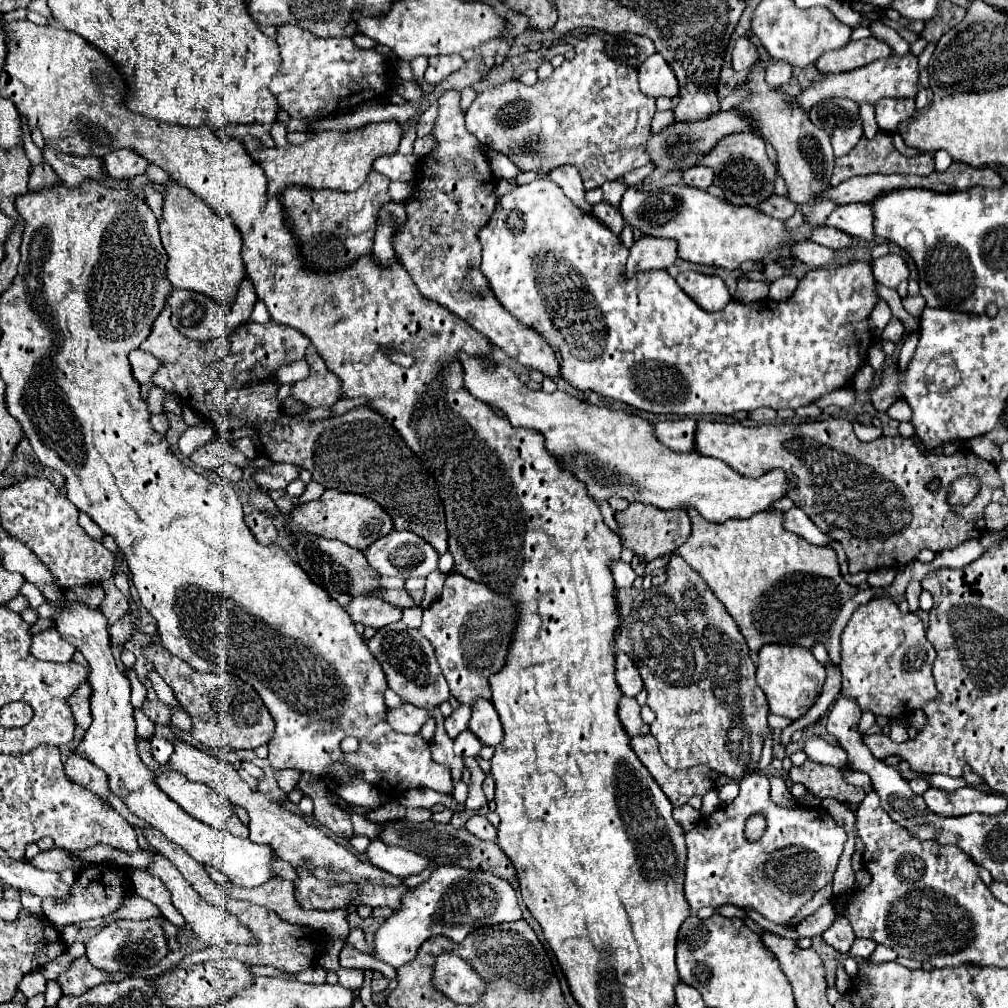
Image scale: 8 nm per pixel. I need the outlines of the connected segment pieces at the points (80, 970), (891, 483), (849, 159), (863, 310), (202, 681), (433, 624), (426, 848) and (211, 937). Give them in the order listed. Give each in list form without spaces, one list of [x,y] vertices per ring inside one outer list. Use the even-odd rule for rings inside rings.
[[[79,957],[55,981],[59,983],[63,995],[83,995],[85,991],[89,991],[95,985],[101,985],[101,983],[119,983],[119,981],[123,981],[127,977],[129,975],[121,973],[121,971],[117,971],[117,973],[99,971],[85,957]]]
[[[829,417],[823,421],[791,423],[791,425],[759,425],[745,427],[739,423],[721,423],[701,419],[695,435],[697,453],[725,461],[737,473],[745,477],[759,477],[771,469],[783,469],[791,487],[791,497],[797,507],[801,507],[809,519],[831,539],[839,541],[849,559],[849,573],[875,571],[881,567],[903,567],[917,559],[921,549],[931,549],[941,553],[945,549],[955,549],[957,545],[983,537],[987,533],[983,511],[991,501],[995,487],[1003,487],[997,467],[967,449],[957,451],[947,457],[943,453],[925,453],[913,439],[905,437],[879,437],[871,443],[863,443],[853,433],[853,425],[841,417]],[[961,475],[979,475],[983,489],[965,507],[953,507],[947,503],[949,485]]]
[[[879,131],[875,135],[875,139],[861,139],[847,155],[839,157],[835,161],[835,171],[833,171],[833,183],[839,185],[841,181],[853,177],[853,175],[869,175],[869,173],[901,173],[901,175],[909,175],[909,173],[915,173],[915,175],[929,175],[935,171],[935,163],[933,163],[933,157],[927,155],[927,153],[921,153],[917,157],[905,157],[901,155],[895,147],[893,147],[893,139],[889,133],[885,131]]]
[[[549,177],[535,179],[527,185],[521,185],[513,189],[511,193],[503,195],[495,207],[493,217],[489,223],[479,231],[479,241],[483,247],[483,263],[481,271],[487,277],[495,297],[499,303],[515,315],[525,325],[533,327],[547,343],[555,349],[555,355],[559,357],[561,373],[567,383],[581,391],[595,391],[601,397],[611,397],[617,401],[623,401],[635,409],[649,411],[649,413],[675,413],[675,415],[731,415],[735,411],[755,411],[759,407],[771,407],[771,409],[797,409],[801,405],[809,405],[815,399],[819,399],[823,393],[831,393],[839,389],[843,383],[849,383],[851,377],[857,373],[857,369],[867,359],[867,349],[873,343],[873,335],[869,331],[869,313],[875,307],[877,297],[877,285],[873,281],[873,271],[869,263],[855,261],[845,267],[835,269],[813,269],[809,271],[795,291],[795,295],[787,301],[775,301],[775,299],[763,299],[757,303],[739,303],[729,301],[723,311],[707,313],[697,307],[697,303],[683,293],[683,289],[677,287],[677,281],[667,271],[647,271],[633,277],[625,277],[625,261],[629,255],[629,249],[619,241],[617,235],[613,235],[603,223],[599,223],[593,215],[583,213],[577,205],[573,205],[561,191],[559,185],[555,185]]]
[[[145,645],[145,655],[155,663],[157,673],[171,685],[175,697],[191,715],[193,737],[199,743],[211,749],[221,749],[225,745],[233,749],[257,749],[271,741],[275,721],[249,683],[227,673],[199,673],[159,645]]]
[[[455,573],[445,579],[441,597],[423,611],[423,623],[419,627],[419,633],[431,641],[431,645],[437,653],[441,671],[449,683],[451,695],[459,703],[473,705],[475,699],[491,699],[489,677],[503,669],[515,627],[517,627],[517,603],[511,603],[511,599],[507,599],[505,595],[499,595],[497,591],[483,587],[483,583],[475,583],[475,581]]]
[[[395,819],[395,821],[385,821],[381,825],[381,831],[377,835],[377,839],[381,839],[387,845],[397,845],[397,847],[405,847],[409,851],[421,853],[425,857],[429,857],[433,863],[437,865],[457,865],[457,867],[465,867],[465,869],[483,869],[483,871],[491,871],[503,879],[507,879],[509,883],[515,883],[515,869],[511,867],[509,857],[491,841],[483,841],[475,835],[471,835],[465,827],[455,829],[451,823],[449,825],[441,825],[435,821],[423,821],[423,823],[407,823],[405,819]]]
[[[151,851],[153,853],[153,861],[145,867],[145,871],[149,871],[153,877],[161,879],[163,885],[167,887],[167,891],[171,893],[171,903],[175,905],[175,909],[185,917],[187,925],[191,927],[191,931],[195,933],[195,937],[205,943],[205,945],[221,945],[221,943],[255,943],[255,937],[251,935],[251,931],[247,931],[247,927],[243,927],[235,915],[231,915],[231,911],[223,911],[223,907],[215,907],[207,901],[203,901],[199,897],[199,893],[183,879],[183,875],[163,857],[159,855],[159,851]]]

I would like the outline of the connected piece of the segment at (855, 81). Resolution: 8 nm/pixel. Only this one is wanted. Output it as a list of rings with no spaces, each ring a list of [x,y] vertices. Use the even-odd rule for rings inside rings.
[[[889,55],[887,59],[873,61],[861,69],[853,69],[839,75],[825,75],[821,81],[815,81],[811,87],[807,87],[799,97],[799,105],[803,105],[807,111],[819,101],[819,99],[831,99],[831,97],[847,97],[855,103],[877,103],[881,97],[915,97],[915,87],[919,79],[919,59],[915,55]]]

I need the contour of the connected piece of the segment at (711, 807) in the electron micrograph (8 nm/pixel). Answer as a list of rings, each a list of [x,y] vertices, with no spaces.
[[[711,789],[705,797],[703,797],[703,807],[701,807],[701,813],[703,815],[709,815],[715,811],[715,807],[719,807],[719,799],[717,799],[717,791]]]

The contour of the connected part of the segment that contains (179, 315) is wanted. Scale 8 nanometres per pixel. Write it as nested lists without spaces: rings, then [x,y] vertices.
[[[245,279],[239,287],[239,293],[237,293],[237,299],[233,305],[229,307],[223,307],[219,305],[217,301],[213,299],[207,299],[205,295],[201,293],[191,293],[191,291],[173,291],[171,297],[169,297],[169,305],[171,305],[171,323],[173,327],[183,333],[185,337],[189,339],[195,339],[195,341],[209,341],[209,339],[225,339],[229,337],[239,325],[243,325],[251,311],[253,311],[253,305],[257,301],[257,295],[255,295],[255,289],[251,285],[249,279]]]

